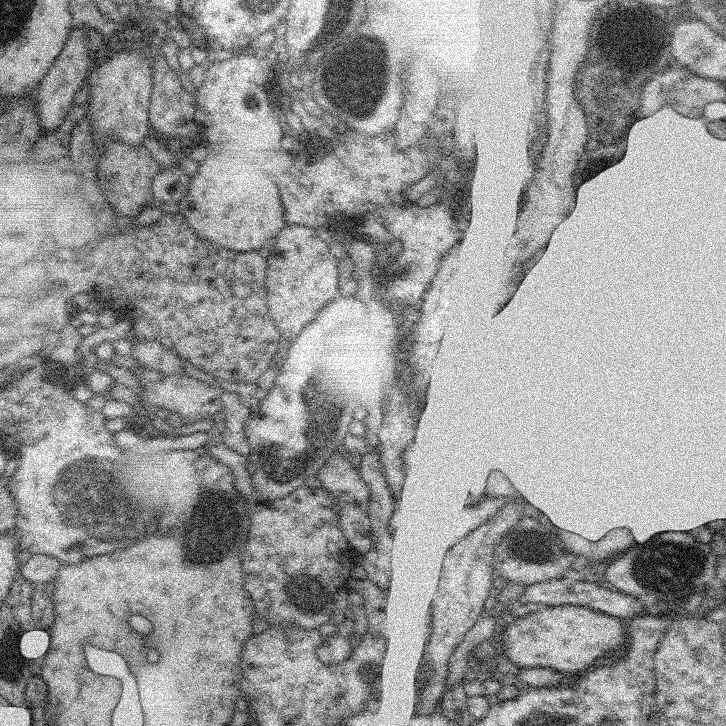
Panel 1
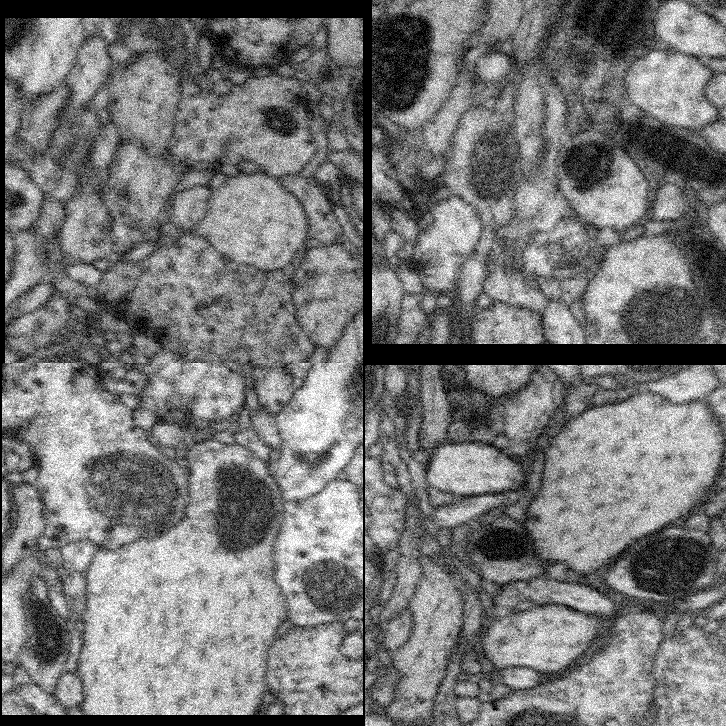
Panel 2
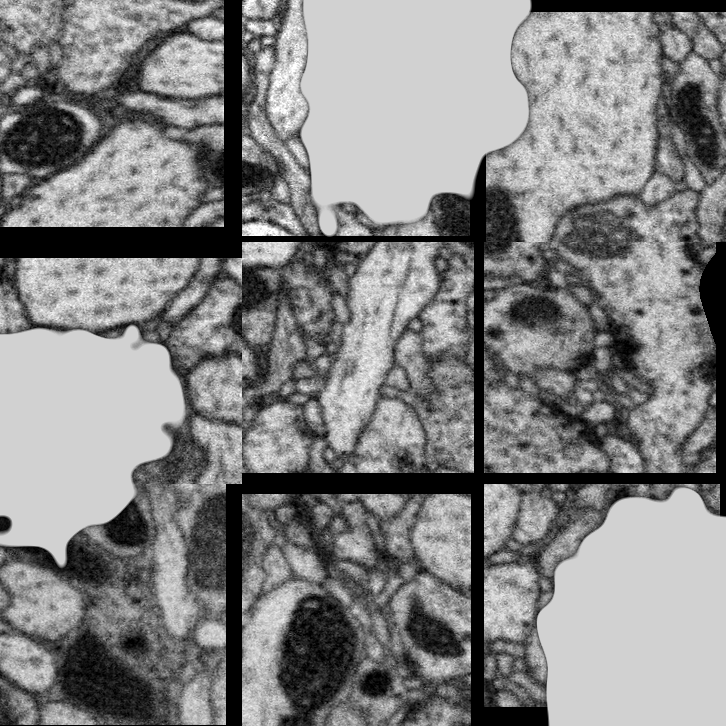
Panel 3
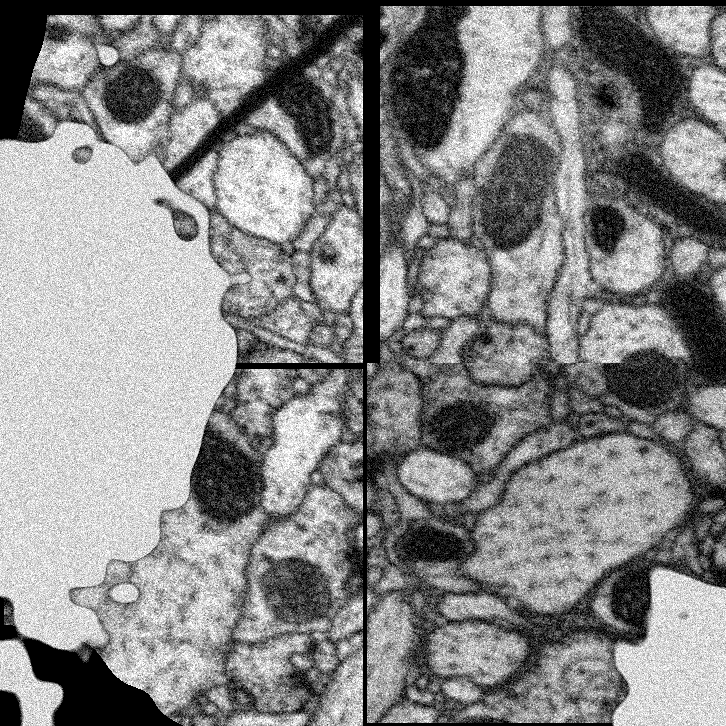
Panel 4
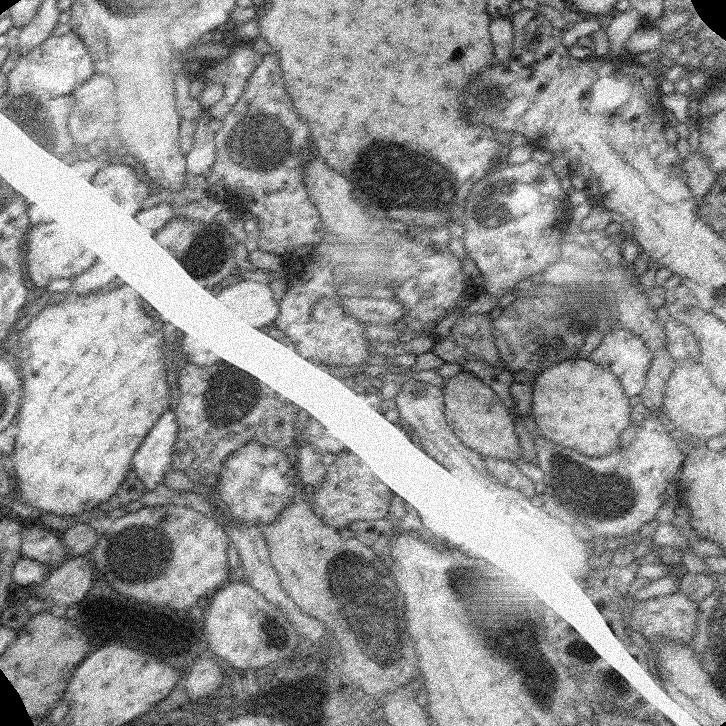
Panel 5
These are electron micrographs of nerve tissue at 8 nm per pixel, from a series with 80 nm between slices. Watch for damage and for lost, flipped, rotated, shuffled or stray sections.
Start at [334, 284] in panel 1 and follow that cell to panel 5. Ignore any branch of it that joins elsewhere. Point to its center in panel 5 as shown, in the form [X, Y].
[482, 422]

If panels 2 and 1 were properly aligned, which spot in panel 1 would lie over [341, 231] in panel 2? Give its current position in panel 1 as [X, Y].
[309, 210]

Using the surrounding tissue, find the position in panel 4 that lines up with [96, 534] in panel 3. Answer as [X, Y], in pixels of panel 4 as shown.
[639, 216]

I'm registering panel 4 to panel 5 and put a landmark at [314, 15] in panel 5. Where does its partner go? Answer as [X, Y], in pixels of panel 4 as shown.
[167, 644]

